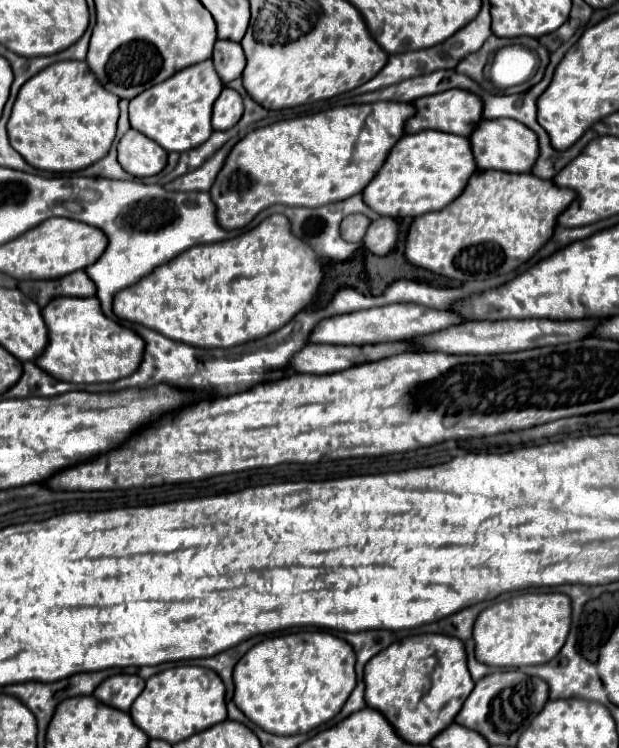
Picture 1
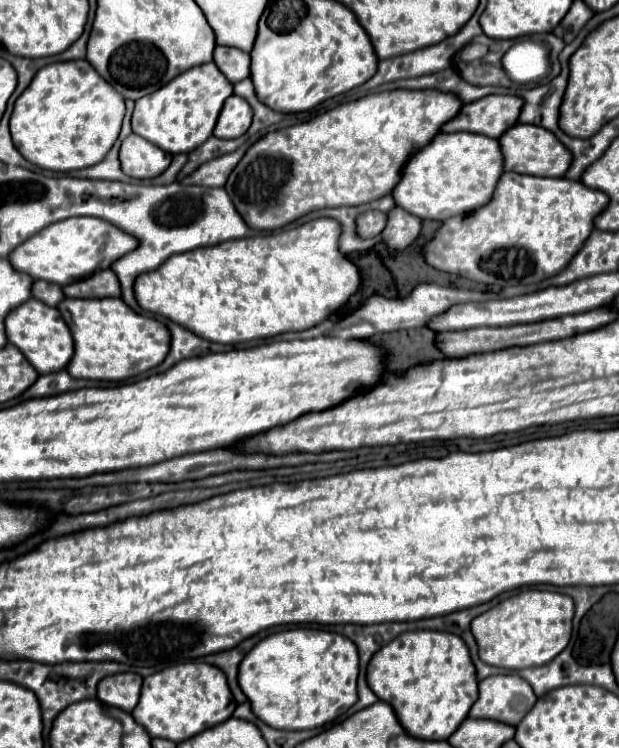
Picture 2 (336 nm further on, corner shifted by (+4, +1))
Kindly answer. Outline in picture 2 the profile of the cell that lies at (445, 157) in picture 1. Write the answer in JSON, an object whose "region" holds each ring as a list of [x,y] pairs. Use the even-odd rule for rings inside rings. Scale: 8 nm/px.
{"region":[[[441,132],[423,152],[409,160],[393,198],[397,206],[423,220],[447,220],[485,206],[493,198],[501,174],[503,152],[499,140],[473,132]]]}

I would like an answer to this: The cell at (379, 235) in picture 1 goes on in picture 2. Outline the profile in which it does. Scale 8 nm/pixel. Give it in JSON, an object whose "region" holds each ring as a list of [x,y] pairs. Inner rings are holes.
{"region":[[[393,208],[387,214],[387,226],[383,230],[383,242],[391,250],[405,250],[421,232],[421,218],[413,216],[403,208]]]}

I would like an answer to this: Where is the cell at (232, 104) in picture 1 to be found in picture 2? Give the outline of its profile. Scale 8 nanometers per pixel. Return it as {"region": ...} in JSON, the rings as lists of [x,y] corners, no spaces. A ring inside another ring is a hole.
{"region":[[[231,96],[227,98],[227,106],[223,106],[223,114],[219,114],[219,122],[215,126],[213,136],[217,138],[239,138],[243,136],[251,126],[251,106],[239,98]]]}

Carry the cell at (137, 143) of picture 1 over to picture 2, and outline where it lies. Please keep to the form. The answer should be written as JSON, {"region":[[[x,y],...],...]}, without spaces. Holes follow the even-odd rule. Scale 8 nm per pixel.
{"region":[[[129,134],[121,144],[119,160],[127,176],[145,180],[165,172],[171,164],[171,154],[163,152],[161,148],[137,134]]]}

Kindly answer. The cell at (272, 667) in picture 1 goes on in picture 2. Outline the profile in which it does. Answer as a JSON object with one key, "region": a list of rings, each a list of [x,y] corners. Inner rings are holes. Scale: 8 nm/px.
{"region":[[[295,628],[271,634],[263,638],[241,662],[239,666],[239,686],[251,702],[251,708],[257,718],[275,726],[279,730],[311,730],[327,722],[333,722],[345,714],[357,702],[357,674],[359,674],[359,654],[357,654],[357,672],[355,672],[355,644],[335,632],[313,630],[313,628]]]}

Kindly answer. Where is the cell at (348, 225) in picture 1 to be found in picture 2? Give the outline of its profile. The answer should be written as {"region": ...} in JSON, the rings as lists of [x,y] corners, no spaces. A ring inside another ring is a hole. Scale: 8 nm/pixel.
{"region":[[[365,212],[359,216],[359,236],[363,238],[373,238],[383,232],[387,224],[387,214],[385,212]]]}

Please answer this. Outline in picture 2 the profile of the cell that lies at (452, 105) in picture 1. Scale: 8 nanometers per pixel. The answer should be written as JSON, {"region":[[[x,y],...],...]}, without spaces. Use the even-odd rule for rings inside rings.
{"region":[[[487,96],[479,102],[465,104],[455,120],[443,126],[443,132],[475,132],[489,138],[501,138],[511,126],[517,124],[523,108],[519,96]]]}

